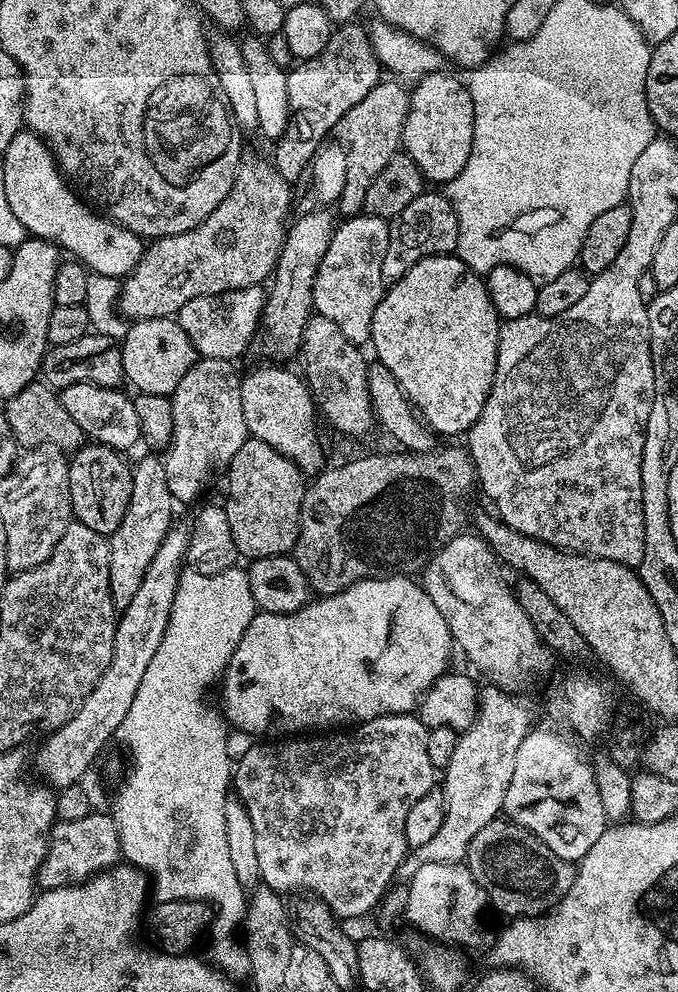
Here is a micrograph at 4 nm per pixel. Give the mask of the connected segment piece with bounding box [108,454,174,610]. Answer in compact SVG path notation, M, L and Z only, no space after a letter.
M156 454L144 456L132 468L132 493L126 514L122 518L122 526L114 530L109 539L110 546L110 592L117 609L130 606L130 598L138 594L138 586L142 586L142 578L154 562L154 554L158 554L158 546L166 538L173 527L172 507L174 501L168 483L163 459Z

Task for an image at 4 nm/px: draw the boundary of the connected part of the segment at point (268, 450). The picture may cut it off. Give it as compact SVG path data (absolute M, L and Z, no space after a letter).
M249 438L242 442L242 446L238 446L238 454L234 454L234 458L228 463L227 476L228 501L223 501L222 507L226 518L230 518L230 534L234 534L237 553L241 557L248 556L249 561L289 555L295 549L300 529L300 511L306 487L305 473L294 462L290 462L290 458L278 454L274 446Z

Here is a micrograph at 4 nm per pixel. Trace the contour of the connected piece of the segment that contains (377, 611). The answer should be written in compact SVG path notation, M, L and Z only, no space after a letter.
M389 574L378 576L371 580L359 580L333 596L320 596L308 602L296 612L268 613L257 611L256 617L246 626L234 654L230 658L228 667L224 670L222 685L224 684L224 708L226 720L233 729L245 728L248 732L268 732L272 727L281 728L284 734L300 734L305 730L324 730L329 726L355 726L365 720L372 720L376 716L402 716L417 711L418 705L425 692L440 676L449 671L448 659L454 653L452 631L448 628L446 618L430 602L423 587L416 584L415 579L404 574Z

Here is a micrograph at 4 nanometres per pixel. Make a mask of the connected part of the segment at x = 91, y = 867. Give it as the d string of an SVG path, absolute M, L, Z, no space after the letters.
M100 810L93 811L91 816L78 818L78 822L66 822L61 820L52 826L48 837L48 852L40 864L40 871L36 873L36 883L41 889L65 888L71 884L83 884L91 880L98 872L103 872L115 865L121 859L120 839L116 824L111 815L100 813Z

